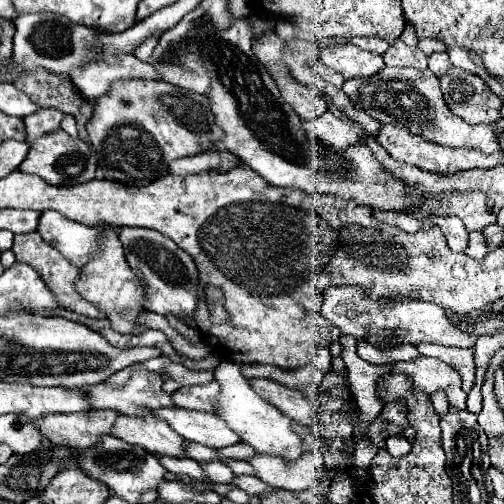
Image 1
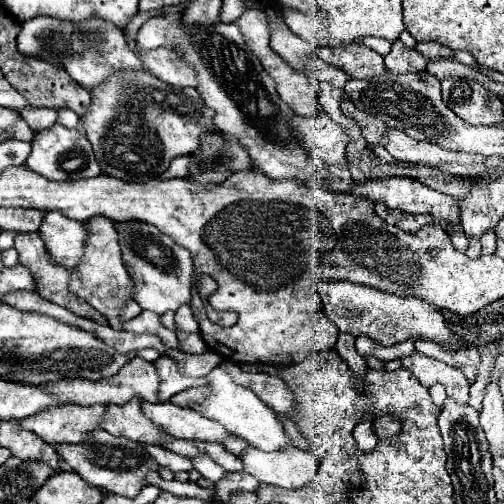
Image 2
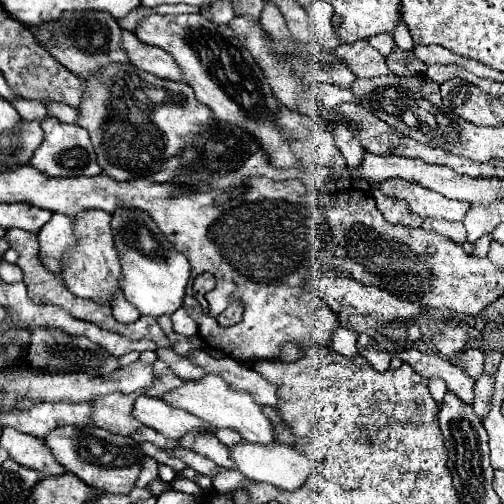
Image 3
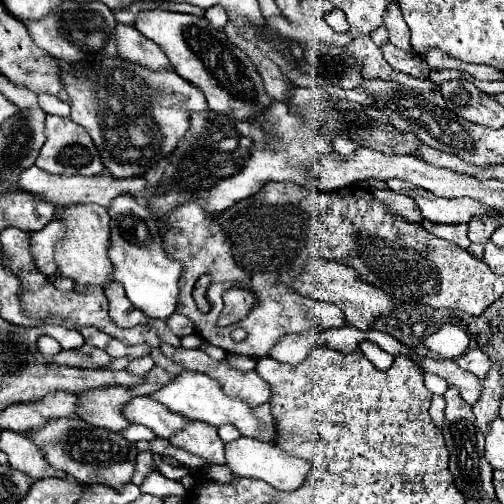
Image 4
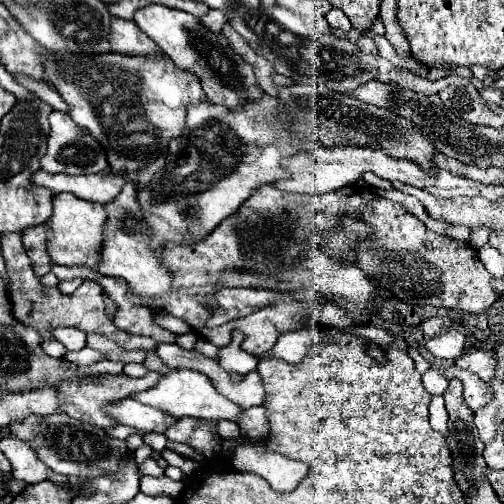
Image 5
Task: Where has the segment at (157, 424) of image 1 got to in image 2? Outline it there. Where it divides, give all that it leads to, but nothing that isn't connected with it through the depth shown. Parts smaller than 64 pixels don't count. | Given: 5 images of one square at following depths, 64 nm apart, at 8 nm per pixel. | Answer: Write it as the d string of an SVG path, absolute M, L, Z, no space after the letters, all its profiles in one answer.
M132 400L126 406L108 406L102 428L114 436L124 436L134 442L162 446L168 438L172 438L164 428L154 426L144 412L138 408L138 400Z

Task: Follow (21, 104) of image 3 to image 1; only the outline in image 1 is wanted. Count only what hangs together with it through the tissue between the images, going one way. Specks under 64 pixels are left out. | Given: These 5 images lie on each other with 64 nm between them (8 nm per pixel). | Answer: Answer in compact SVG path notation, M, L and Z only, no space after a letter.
M56 108L40 110L40 112L32 114L32 116L28 116L24 120L24 126L26 126L26 144L32 144L32 140L36 140L36 138L60 130L60 122L62 122L64 116L66 114L56 110Z

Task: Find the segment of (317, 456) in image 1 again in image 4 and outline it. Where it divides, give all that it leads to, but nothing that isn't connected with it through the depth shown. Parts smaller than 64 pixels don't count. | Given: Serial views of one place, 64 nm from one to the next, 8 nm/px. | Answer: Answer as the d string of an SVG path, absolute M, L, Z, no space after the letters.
M238 438L238 440L226 444L226 464L232 468L232 472L236 476L256 478L256 480L260 478L278 490L300 488L300 484L304 484L304 480L310 472L308 460L290 456L280 446L276 446L274 442L260 442L260 440L250 440L250 438Z

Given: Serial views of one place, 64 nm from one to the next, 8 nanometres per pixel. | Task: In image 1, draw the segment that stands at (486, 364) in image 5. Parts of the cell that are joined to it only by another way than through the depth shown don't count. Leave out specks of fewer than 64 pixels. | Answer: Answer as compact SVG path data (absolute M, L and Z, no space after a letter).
M418 344L416 346L420 350L422 356L432 356L438 358L442 362L446 362L448 366L456 368L456 372L462 376L462 388L464 392L472 390L474 384L474 350L468 348L446 348L446 346L438 346L438 344Z

